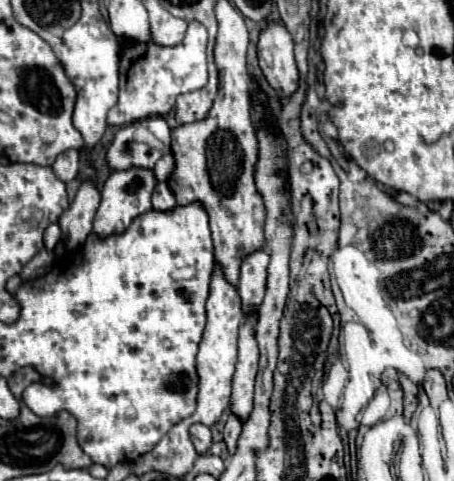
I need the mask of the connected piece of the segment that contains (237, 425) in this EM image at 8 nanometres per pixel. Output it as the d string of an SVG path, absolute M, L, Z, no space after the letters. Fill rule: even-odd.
M230 415L228 423L226 423L226 427L224 427L224 443L226 443L226 447L228 447L228 453L230 453L230 455L236 451L240 431L242 431L242 423L238 421L238 417L236 417L236 415Z

